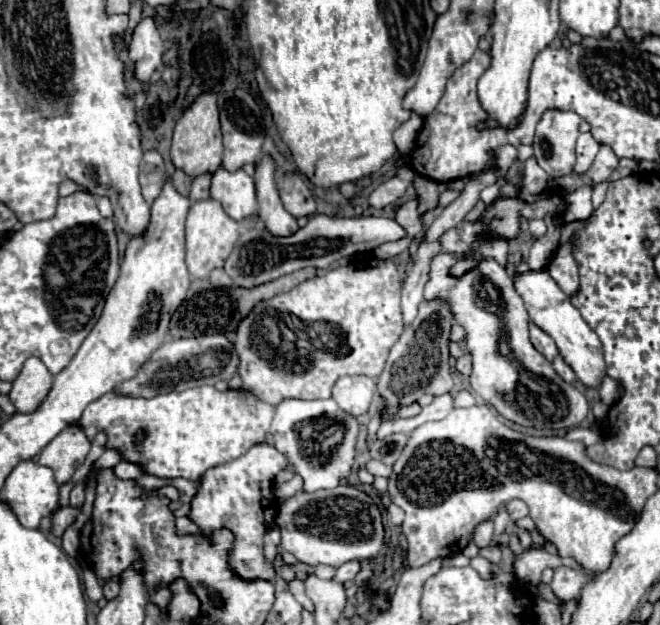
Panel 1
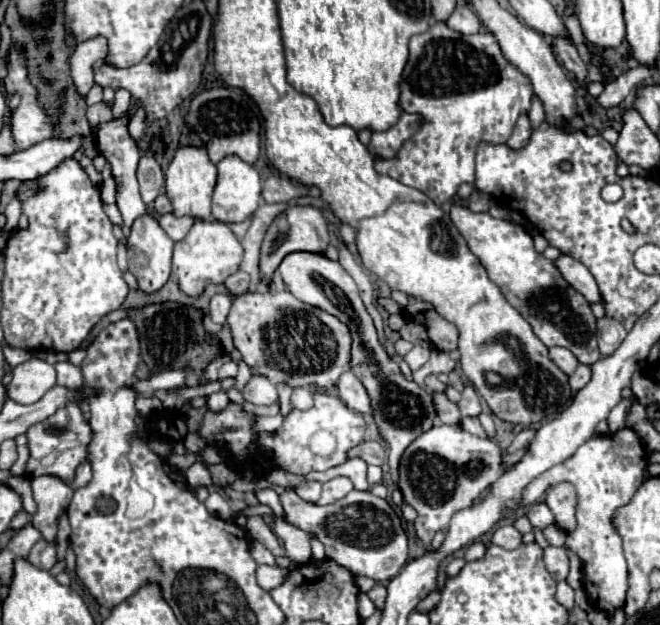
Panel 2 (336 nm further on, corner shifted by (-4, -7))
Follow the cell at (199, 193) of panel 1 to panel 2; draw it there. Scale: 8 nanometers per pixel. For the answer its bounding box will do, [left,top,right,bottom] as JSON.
[158,213,194,241]

